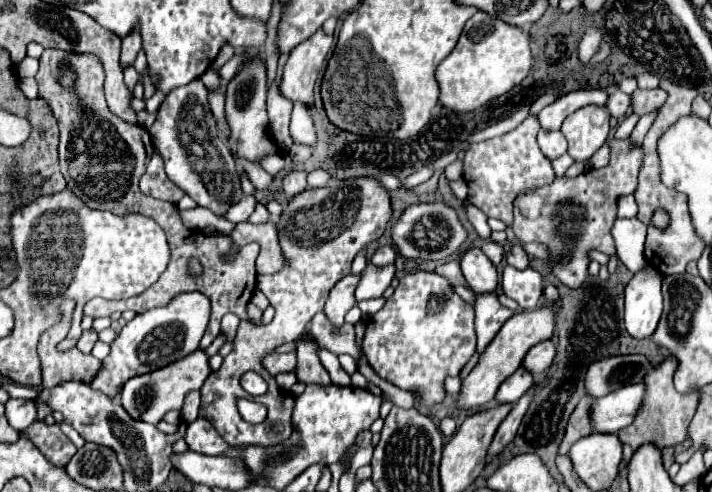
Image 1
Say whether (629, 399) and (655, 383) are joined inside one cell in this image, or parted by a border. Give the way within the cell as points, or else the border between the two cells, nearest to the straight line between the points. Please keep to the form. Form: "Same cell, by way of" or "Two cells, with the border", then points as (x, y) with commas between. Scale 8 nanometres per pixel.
Two cells, with the border (617, 434), (620, 430), (632, 424), (633, 419), (636, 417), (636, 412), (640, 408), (645, 394), (645, 386), (642, 383)

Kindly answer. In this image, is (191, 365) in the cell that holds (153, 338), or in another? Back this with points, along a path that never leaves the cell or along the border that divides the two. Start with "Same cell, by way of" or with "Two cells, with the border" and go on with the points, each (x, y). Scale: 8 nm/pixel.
Two cells, with the border (118, 398), (121, 389), (123, 389), (130, 378), (165, 368), (168, 364), (173, 364), (199, 349)

